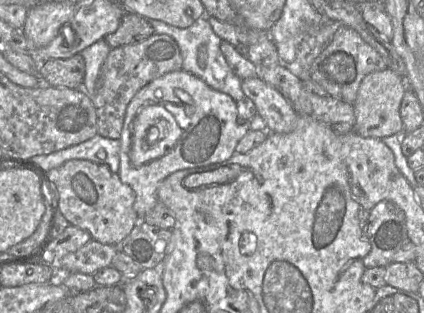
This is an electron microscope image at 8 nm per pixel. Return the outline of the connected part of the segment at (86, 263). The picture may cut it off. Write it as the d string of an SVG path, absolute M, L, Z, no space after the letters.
M94 239L77 251L65 255L55 269L66 269L71 273L93 275L100 269L109 267L120 247L102 244Z

